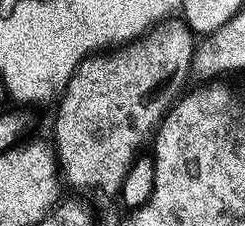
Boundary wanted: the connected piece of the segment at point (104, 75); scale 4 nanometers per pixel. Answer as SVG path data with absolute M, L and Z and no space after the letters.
M171 17L154 24L140 39L117 49L107 49L83 59L72 73L68 85L57 100L52 142L58 153L61 178L74 191L97 195L102 199L119 198L124 179L142 147L153 140L167 111L183 94L182 86L190 79L196 36L181 18Z

